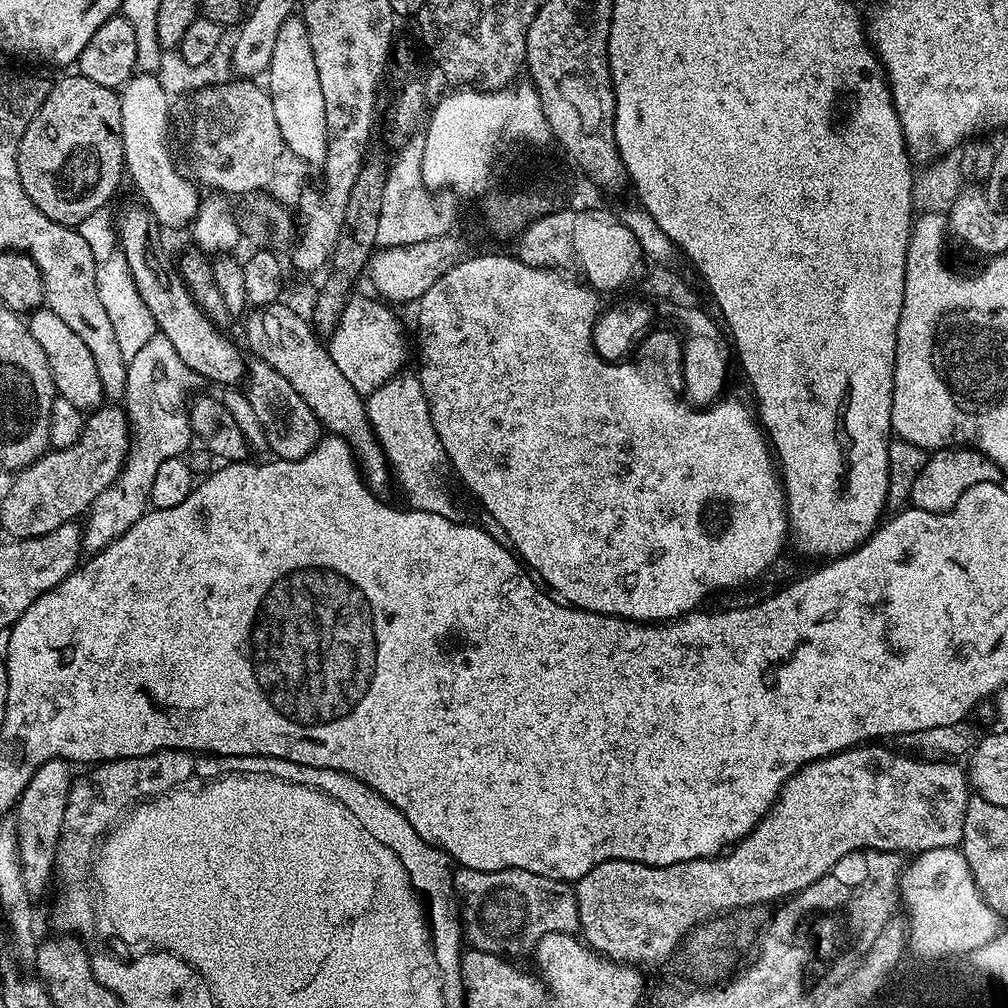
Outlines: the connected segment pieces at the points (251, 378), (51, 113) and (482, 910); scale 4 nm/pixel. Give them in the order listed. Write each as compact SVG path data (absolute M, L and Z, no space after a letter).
M249 359L246 364L246 391L250 398L250 406L254 406L254 414L262 426L262 434L266 434L268 452L278 460L304 460L316 449L322 439L322 425L310 406L278 374L265 360Z
M73 74L64 76L48 90L48 99L38 114L26 126L22 142L18 142L18 178L22 178L22 190L55 224L78 226L94 210L105 207L108 199L120 184L120 175L125 175L122 136L122 110L117 89L98 86L90 78Z
M460 868L454 876L454 887L462 913L463 935L478 952L517 958L546 934L572 934L580 927L576 893L563 880L551 880L517 868L497 872Z

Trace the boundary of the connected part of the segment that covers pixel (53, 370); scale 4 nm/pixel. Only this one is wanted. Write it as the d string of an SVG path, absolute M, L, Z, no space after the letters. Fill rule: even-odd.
M41 306L27 317L26 323L30 334L34 334L34 342L42 346L42 354L50 362L50 374L56 383L57 393L65 396L74 406L81 410L95 410L105 403L102 382L98 378L98 366L94 366L94 358L90 358L90 350L82 343L82 338L47 308Z

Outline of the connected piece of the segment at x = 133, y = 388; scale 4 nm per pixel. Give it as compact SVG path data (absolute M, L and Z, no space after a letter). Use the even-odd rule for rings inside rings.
M159 332L153 333L129 361L124 402L132 429L132 441L118 478L89 508L82 530L87 551L94 554L104 551L144 516L151 501L158 467L172 457L181 457L190 442L193 443L188 412L178 406L183 402L189 388L199 385L199 382L197 374L182 362L181 355L170 342L170 338Z

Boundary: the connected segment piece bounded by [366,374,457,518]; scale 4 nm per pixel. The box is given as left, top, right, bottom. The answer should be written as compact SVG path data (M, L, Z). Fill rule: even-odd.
M404 375L391 376L382 386L378 386L374 391L367 393L368 421L372 424L372 431L376 434L376 441L384 449L384 457L388 460L395 479L396 476L400 479L400 484L404 487L405 494L408 495L407 507L417 512L433 512L449 518L455 517L457 515L455 513L456 504L452 501L447 486L444 485L444 468L446 472L444 447L438 438L438 430L434 430L432 411L428 408L428 399L424 393L424 387L420 384L419 375Z

